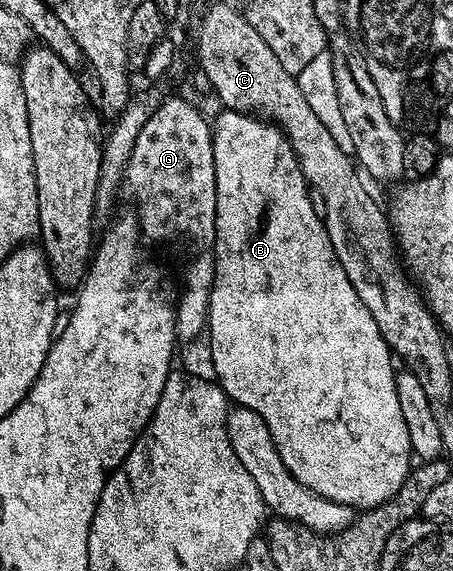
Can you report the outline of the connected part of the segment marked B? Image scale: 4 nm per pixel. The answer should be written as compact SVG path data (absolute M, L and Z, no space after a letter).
M221 109L219 113L216 122L214 118L212 126L216 165L216 240L214 243L216 267L208 301L206 327L206 341L210 344L210 352L214 356L216 382L233 403L242 404L247 410L258 412L258 416L266 420L266 428L270 428L270 436L274 436L278 456L282 456L282 464L290 468L290 476L294 476L298 484L310 488L310 492L331 502L346 504L360 512L370 510L398 493L414 462L414 455L410 448L410 432L406 432L406 420L402 417L402 408L398 404L396 388L398 370L397 367L392 367L394 355L386 340L382 340L382 332L378 332L378 324L374 324L374 316L370 316L366 304L358 300L358 292L354 292L354 284L350 284L350 279L347 278L334 252L334 244L330 244L330 236L324 227L323 217L318 212L314 212L314 204L310 204L309 184L304 179L298 156L284 131L255 113L244 114L240 110L226 109Z

